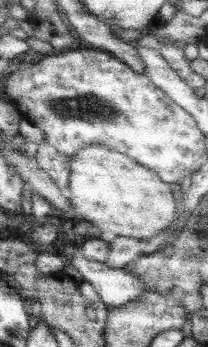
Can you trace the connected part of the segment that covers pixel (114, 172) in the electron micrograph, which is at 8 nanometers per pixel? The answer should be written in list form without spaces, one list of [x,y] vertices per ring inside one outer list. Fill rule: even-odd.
[[[86,145],[82,147],[82,149],[78,151],[74,151],[72,157],[69,159],[68,166],[68,180],[65,186],[68,187],[68,192],[70,192],[70,196],[68,196],[67,200],[70,202],[70,206],[72,206],[73,212],[75,212],[76,219],[80,221],[85,221],[86,223],[94,224],[96,228],[101,232],[102,235],[106,235],[106,237],[125,237],[125,238],[134,238],[138,240],[147,240],[148,238],[155,237],[156,234],[167,230],[168,225],[170,225],[176,215],[176,202],[172,200],[172,194],[170,194],[170,186],[168,184],[164,184],[164,182],[160,182],[158,180],[158,176],[156,174],[152,174],[150,170],[146,170],[146,168],[142,168],[142,166],[138,166],[138,163],[134,162],[130,157],[125,154],[110,150],[104,146],[100,145]]]

